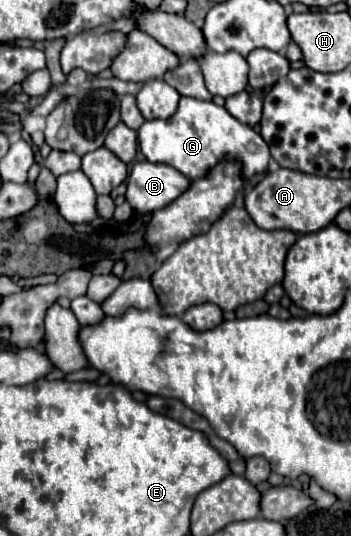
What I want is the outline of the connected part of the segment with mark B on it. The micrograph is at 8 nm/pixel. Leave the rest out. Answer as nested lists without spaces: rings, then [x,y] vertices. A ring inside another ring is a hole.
[[[134,164],[128,176],[126,200],[130,206],[140,212],[154,212],[170,206],[180,194],[190,188],[190,180],[168,164]]]

